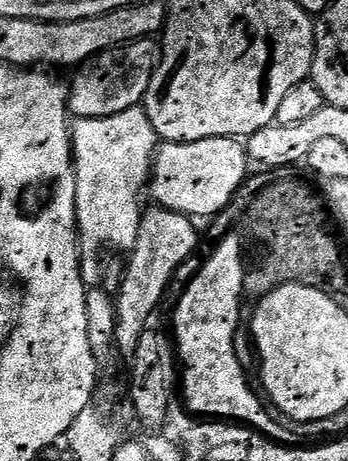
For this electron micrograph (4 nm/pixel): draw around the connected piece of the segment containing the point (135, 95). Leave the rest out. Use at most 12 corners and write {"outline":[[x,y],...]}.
{"outline":[[136,40],[80,69],[70,113],[111,118],[138,107],[161,60]]}

